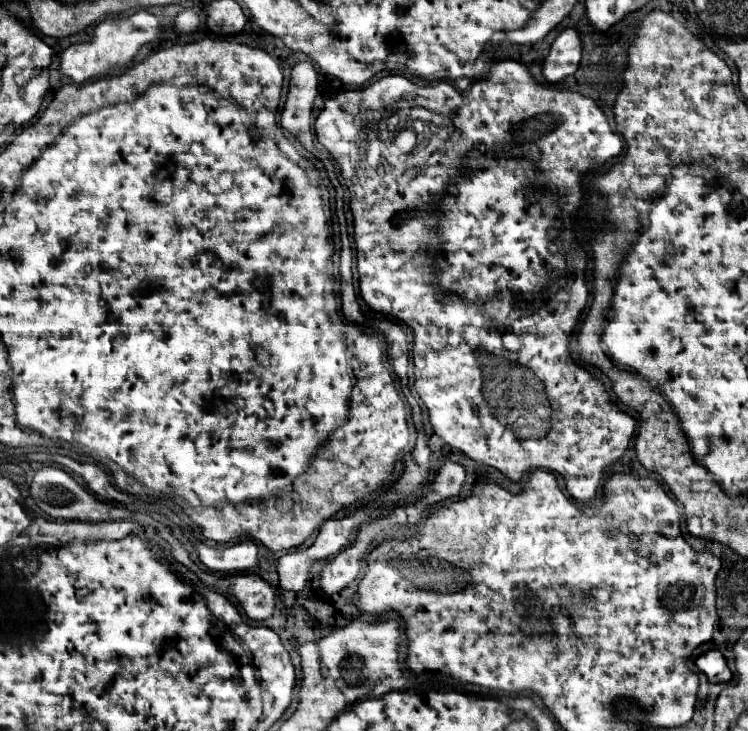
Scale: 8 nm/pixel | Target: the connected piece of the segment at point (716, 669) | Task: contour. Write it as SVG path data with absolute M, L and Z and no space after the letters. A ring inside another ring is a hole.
M712 649L712 651L704 653L704 655L700 655L694 663L696 663L696 667L708 677L710 683L730 681L730 677L732 677L732 671L728 669L724 655L722 655L720 651L716 651L716 649Z

